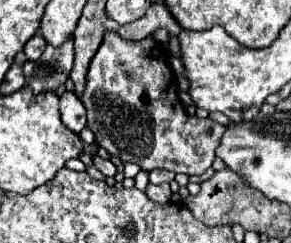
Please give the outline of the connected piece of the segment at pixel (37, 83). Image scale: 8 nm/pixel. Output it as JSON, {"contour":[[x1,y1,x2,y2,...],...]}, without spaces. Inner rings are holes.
{"contour":[[63,42,63,46,51,46,47,44,43,56,33,64,23,64,23,74,27,80,27,86,39,94,41,90,57,90,57,86,65,84,69,78,71,66,73,66,73,42]]}

